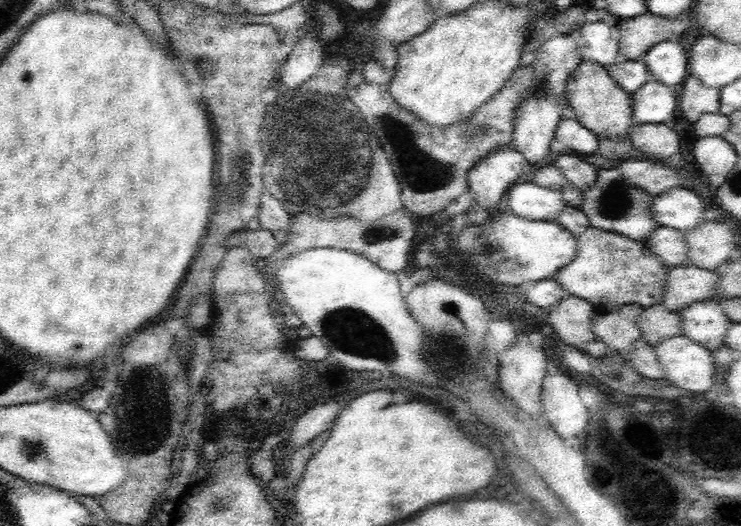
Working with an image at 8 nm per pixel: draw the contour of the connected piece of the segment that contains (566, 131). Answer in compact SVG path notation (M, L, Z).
M570 116L562 118L554 142L564 146L564 156L592 156L600 148L600 138Z

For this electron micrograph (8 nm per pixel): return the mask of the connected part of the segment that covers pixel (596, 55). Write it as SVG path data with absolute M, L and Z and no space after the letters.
M586 22L578 30L578 52L584 62L596 62L606 68L620 62L616 30L610 30L606 22Z

